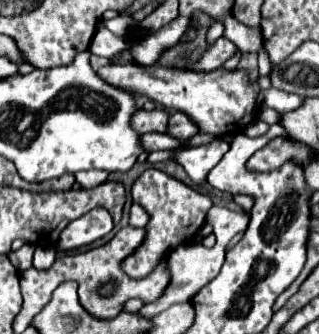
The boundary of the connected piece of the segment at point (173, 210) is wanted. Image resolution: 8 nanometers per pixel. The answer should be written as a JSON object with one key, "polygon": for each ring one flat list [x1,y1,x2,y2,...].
{"polygon":[[146,170,132,186,132,198,136,204,140,204,148,214,150,222,146,226,146,242,142,248,138,248,122,268,130,278,142,278,150,274,150,270,160,262,162,256,166,256,170,250,174,250,178,244,190,242,190,238,198,236,202,224,206,222,206,214,212,206,210,196,196,192,194,188,186,186,184,182,160,172,160,170]]}

